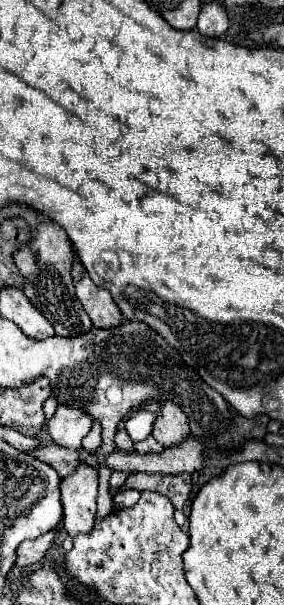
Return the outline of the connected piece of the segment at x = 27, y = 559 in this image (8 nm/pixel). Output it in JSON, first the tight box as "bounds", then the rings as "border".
{"bounds":[16,530,58,566],"border":[[[52,530],[52,532],[46,532],[42,534],[40,538],[36,540],[24,540],[18,548],[18,560],[16,560],[16,566],[32,566],[36,562],[40,562],[46,554],[46,550],[52,546],[52,542],[56,540],[58,532]]]}

